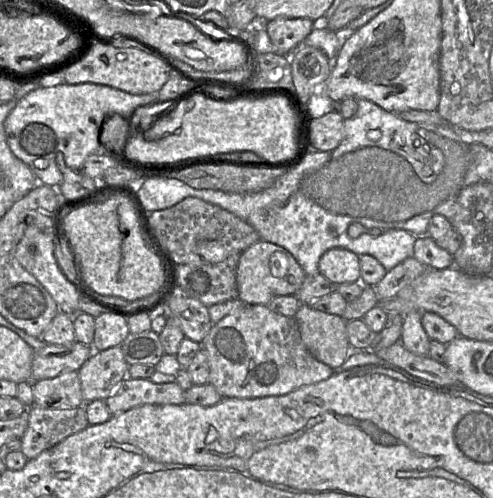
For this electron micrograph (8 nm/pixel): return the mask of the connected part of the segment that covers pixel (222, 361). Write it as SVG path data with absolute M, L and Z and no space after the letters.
M244 304L233 313L213 324L201 343L209 361L209 383L222 398L263 398L285 395L301 386L330 378L336 371L318 361L301 340L294 317L273 312L267 305Z

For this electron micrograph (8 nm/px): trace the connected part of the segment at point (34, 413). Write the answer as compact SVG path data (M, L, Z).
M84 405L72 409L27 408L28 426L20 439L20 451L28 460L89 425Z

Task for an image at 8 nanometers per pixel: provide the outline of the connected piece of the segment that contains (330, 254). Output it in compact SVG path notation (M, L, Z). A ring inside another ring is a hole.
M344 248L326 251L318 263L319 273L335 285L360 281L360 260Z

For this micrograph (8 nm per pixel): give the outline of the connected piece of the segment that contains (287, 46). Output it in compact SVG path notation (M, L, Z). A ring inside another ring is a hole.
M277 17L266 23L266 31L277 54L289 57L315 27L308 18Z

